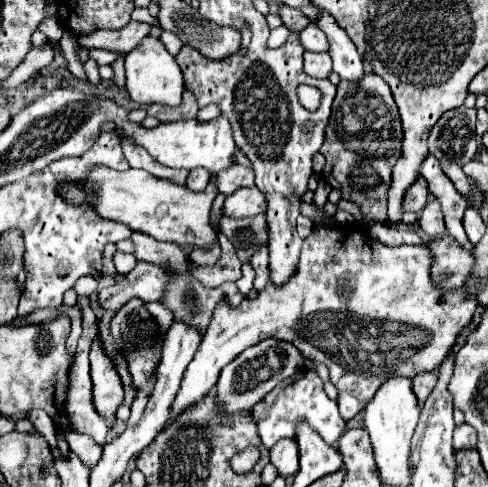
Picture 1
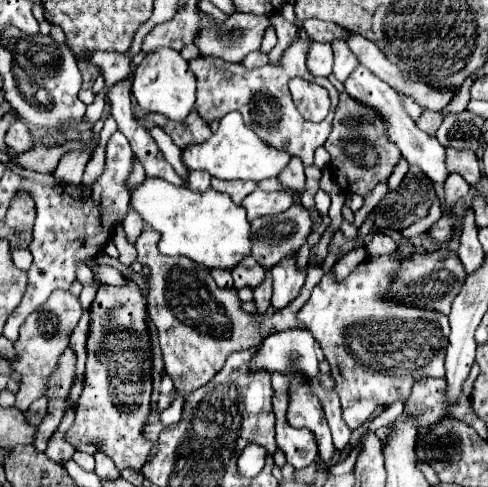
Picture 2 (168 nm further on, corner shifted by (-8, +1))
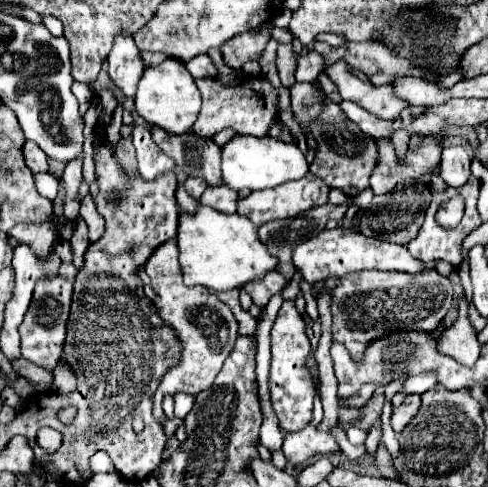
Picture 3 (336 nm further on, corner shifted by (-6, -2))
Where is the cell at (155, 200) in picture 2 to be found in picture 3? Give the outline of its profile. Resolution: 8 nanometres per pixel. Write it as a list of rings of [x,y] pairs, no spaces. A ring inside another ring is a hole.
[[[198,205],[198,211],[194,215],[180,213],[176,241],[180,247],[184,283],[188,287],[202,285],[214,291],[240,289],[250,281],[262,279],[262,275],[278,267],[278,257],[270,255],[266,245],[260,243],[256,225],[238,213],[224,215],[204,205]]]

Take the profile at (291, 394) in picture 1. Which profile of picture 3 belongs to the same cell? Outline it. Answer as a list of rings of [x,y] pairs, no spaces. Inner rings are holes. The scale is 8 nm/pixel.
[[[348,427],[346,429],[346,435],[348,435],[348,441],[352,445],[364,445],[366,443],[366,437],[368,437],[368,433],[362,431],[360,427]]]

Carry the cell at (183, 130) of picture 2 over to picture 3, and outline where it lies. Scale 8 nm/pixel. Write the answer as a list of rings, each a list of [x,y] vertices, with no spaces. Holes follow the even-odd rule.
[[[152,127],[154,143],[174,159],[176,169],[186,177],[206,179],[208,185],[222,185],[220,171],[220,147],[212,139],[204,139],[190,133],[170,135],[158,127]]]

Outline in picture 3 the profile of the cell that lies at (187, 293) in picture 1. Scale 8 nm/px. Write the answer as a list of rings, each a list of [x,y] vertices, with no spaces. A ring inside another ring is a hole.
[[[166,241],[160,245],[148,263],[144,265],[144,271],[152,279],[152,287],[158,291],[158,299],[154,301],[154,307],[158,309],[160,317],[178,331],[178,337],[182,341],[182,359],[180,363],[170,369],[154,395],[154,419],[162,425],[162,397],[164,395],[176,395],[176,393],[200,393],[208,387],[212,387],[216,375],[220,373],[224,359],[230,355],[236,339],[238,339],[238,321],[232,315],[230,307],[212,297],[204,287],[186,287],[182,283],[182,271],[178,265],[176,255],[176,241]]]

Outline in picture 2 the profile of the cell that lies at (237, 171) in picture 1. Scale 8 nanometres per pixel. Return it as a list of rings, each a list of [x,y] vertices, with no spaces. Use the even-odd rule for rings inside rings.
[[[212,178],[212,188],[218,190],[218,192],[226,192],[236,204],[240,204],[244,200],[244,196],[248,196],[250,192],[254,192],[258,188],[258,182],[252,182],[252,180],[218,180],[218,178]]]

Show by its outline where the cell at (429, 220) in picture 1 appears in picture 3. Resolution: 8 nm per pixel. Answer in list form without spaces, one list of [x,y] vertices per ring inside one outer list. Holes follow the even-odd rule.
[[[450,145],[442,151],[440,177],[446,185],[462,185],[470,177],[470,155],[462,145]]]

